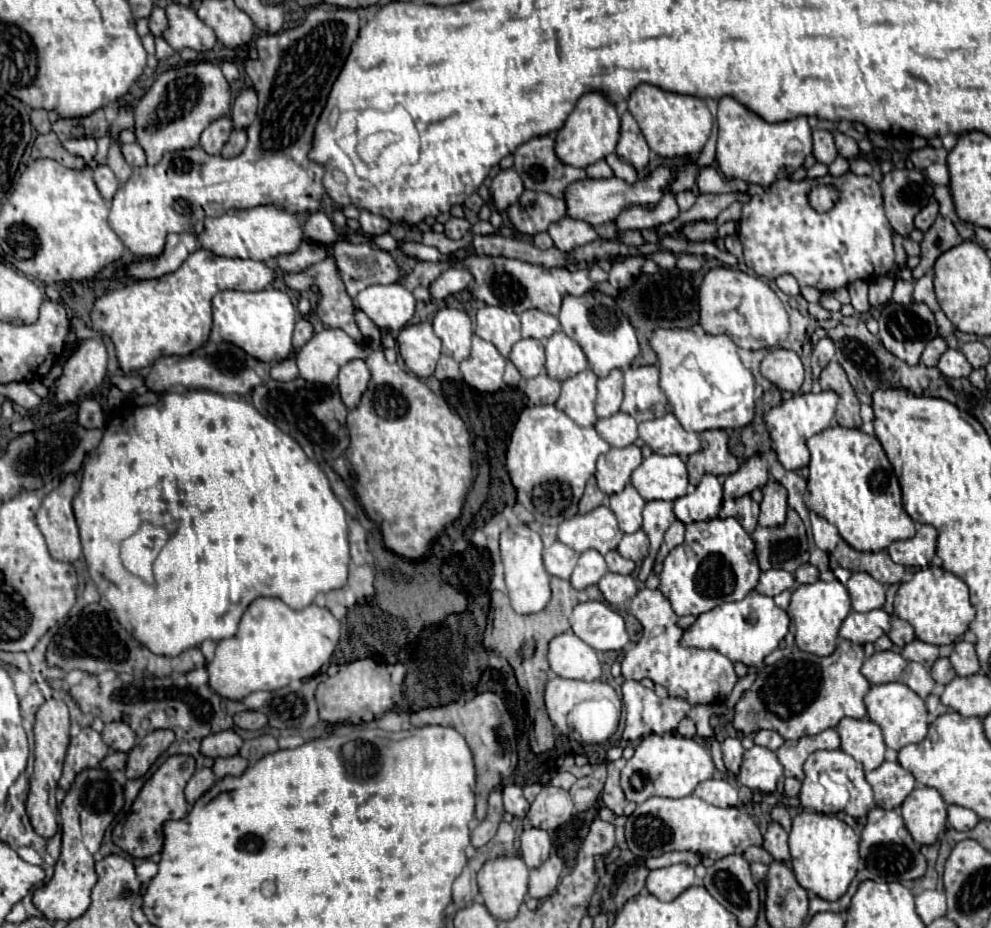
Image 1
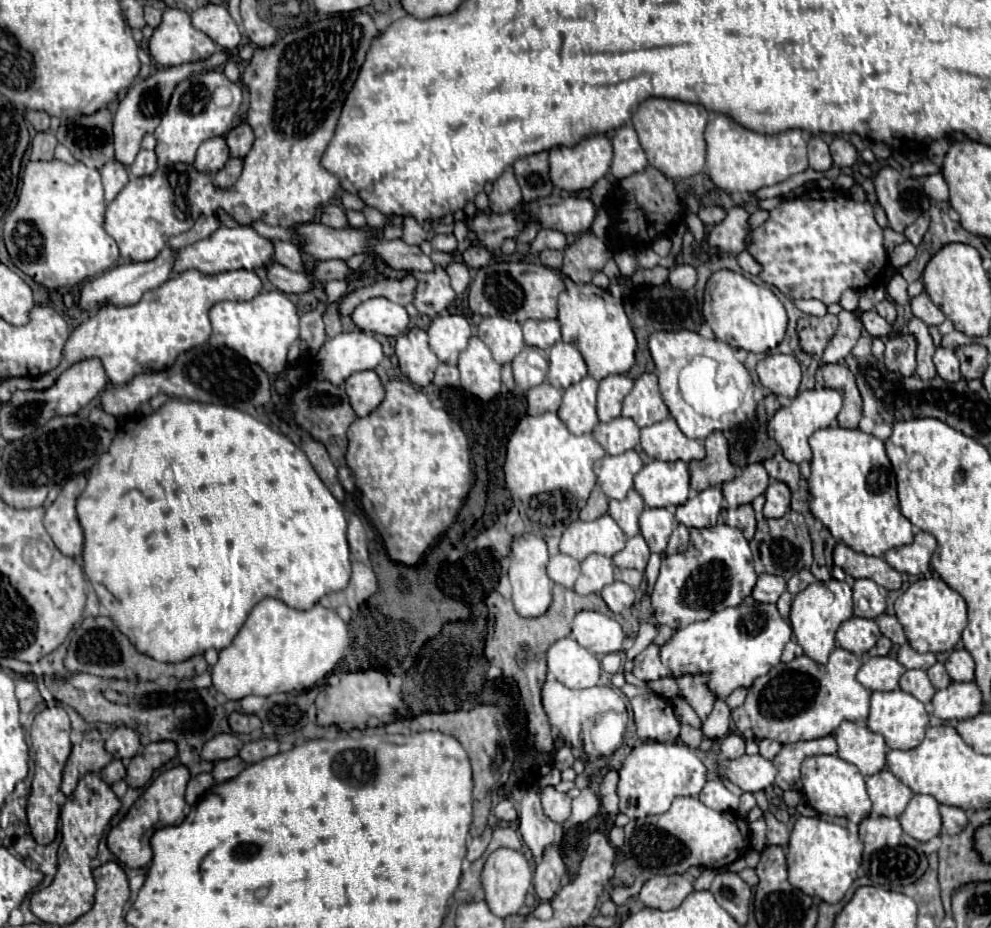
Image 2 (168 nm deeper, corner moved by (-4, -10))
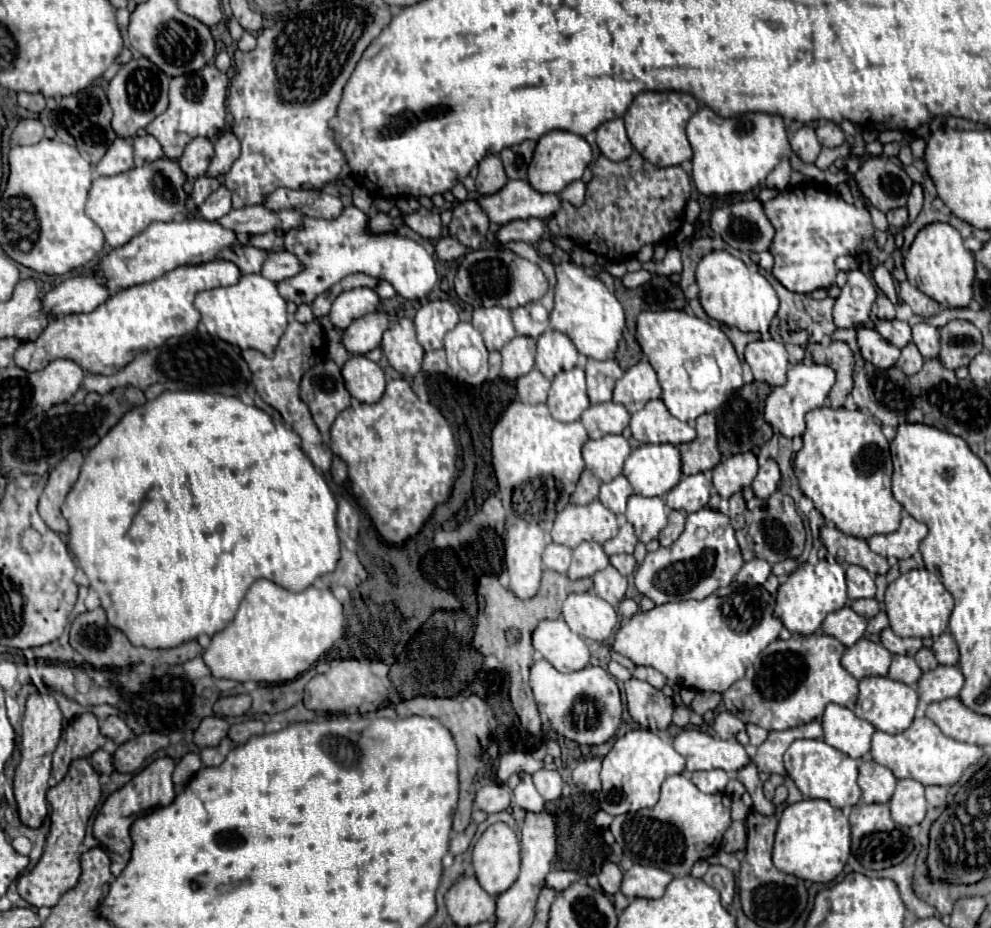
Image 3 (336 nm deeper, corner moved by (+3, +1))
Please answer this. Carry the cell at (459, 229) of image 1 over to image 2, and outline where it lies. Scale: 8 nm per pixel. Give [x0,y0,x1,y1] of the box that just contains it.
[431,234,457,252]

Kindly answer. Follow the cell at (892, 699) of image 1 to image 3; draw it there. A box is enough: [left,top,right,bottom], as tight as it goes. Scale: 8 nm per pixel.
[854,677,918,733]

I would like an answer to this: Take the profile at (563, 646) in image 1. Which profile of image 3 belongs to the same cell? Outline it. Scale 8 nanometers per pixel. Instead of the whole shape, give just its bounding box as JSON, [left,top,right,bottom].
[532,619,590,673]

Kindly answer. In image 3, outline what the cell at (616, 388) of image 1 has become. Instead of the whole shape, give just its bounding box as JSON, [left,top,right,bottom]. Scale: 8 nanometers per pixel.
[586,359,624,405]

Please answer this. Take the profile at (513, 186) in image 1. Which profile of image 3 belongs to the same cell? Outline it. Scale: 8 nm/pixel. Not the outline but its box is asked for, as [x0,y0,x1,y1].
[476,155,508,195]

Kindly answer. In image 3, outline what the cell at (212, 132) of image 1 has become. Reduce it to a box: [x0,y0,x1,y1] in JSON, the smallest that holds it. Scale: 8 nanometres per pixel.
[180,137,214,179]

